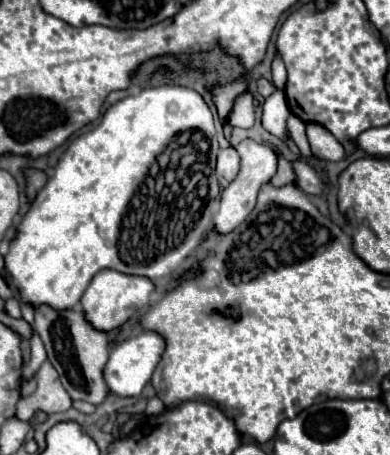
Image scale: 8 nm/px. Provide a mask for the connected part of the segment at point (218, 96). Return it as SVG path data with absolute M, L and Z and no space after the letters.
M239 81L239 83L233 83L233 85L225 85L225 87L217 87L213 93L215 93L215 103L217 103L217 109L219 109L219 117L221 121L227 121L231 109L233 109L233 103L237 99L239 93L247 91L247 81Z

